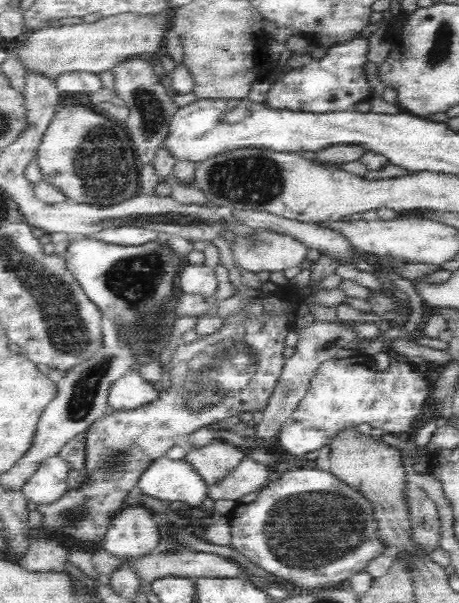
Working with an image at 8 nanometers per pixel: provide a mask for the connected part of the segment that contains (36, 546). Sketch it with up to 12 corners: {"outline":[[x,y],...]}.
{"outline":[[57,540],[30,542],[17,563],[31,573],[65,572],[69,550]]}

